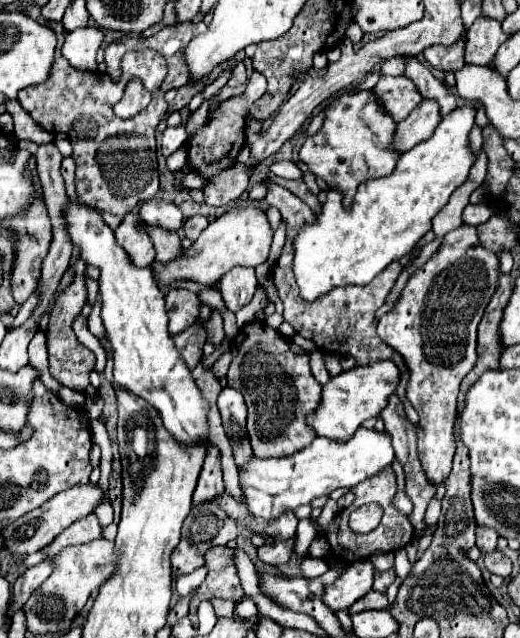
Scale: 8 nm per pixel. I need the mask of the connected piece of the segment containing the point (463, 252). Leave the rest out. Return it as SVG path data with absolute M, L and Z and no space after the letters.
M461 225L447 233L437 253L411 275L397 309L377 323L379 337L405 357L411 371L407 397L419 413L419 461L427 481L435 487L435 499L445 495L445 481L455 455L453 421L459 385L477 361L477 325L497 281L499 257L479 243L475 227Z

